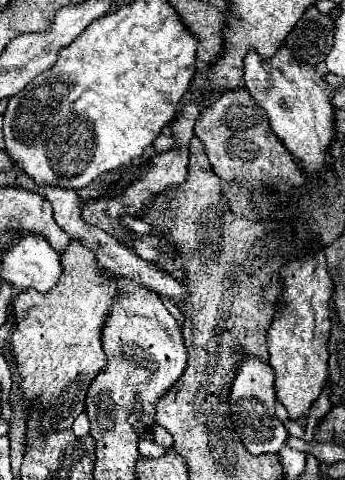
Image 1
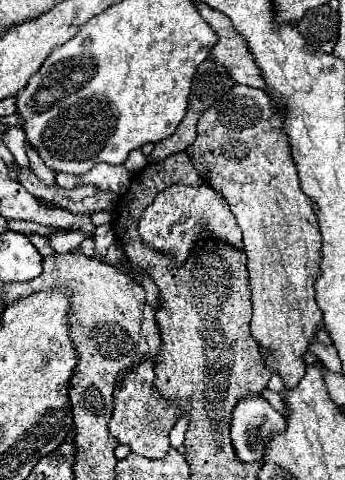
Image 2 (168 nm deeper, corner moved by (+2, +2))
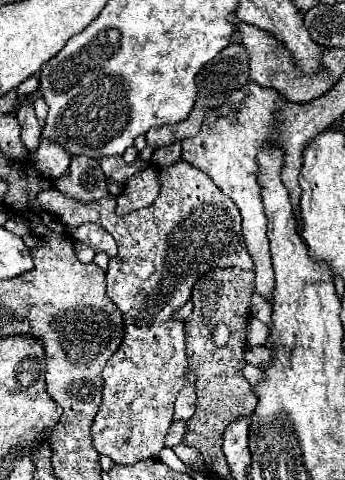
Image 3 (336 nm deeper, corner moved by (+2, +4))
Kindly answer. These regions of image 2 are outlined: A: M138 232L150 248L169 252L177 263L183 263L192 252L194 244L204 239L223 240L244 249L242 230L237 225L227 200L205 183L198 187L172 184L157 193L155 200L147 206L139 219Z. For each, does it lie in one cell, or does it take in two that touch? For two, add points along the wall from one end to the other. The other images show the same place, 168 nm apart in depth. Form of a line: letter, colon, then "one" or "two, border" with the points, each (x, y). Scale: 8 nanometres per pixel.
A: one

